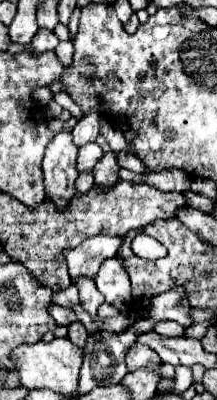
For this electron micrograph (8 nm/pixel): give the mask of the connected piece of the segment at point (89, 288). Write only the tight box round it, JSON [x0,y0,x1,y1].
[76,276,104,316]

